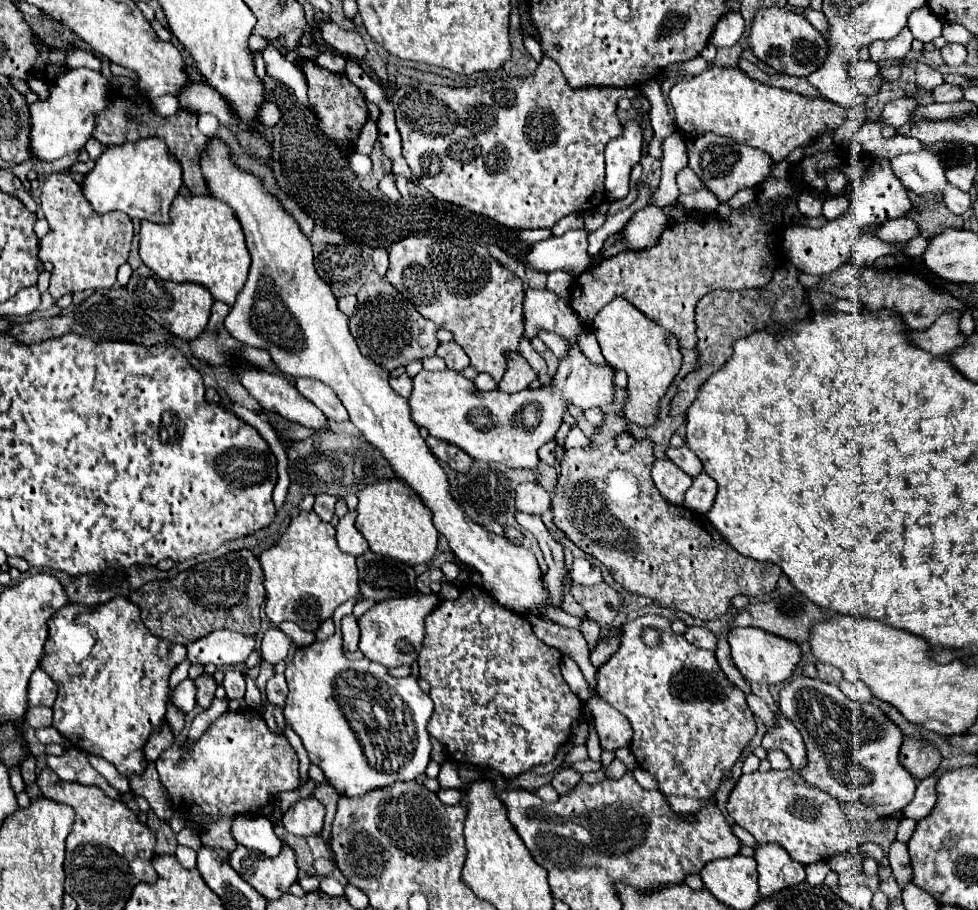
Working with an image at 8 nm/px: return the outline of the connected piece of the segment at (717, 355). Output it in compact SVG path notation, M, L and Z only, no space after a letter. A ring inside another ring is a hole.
M787 264L763 288L755 288L755 290L715 290L715 292L709 292L703 300L699 300L699 304L695 308L697 352L699 352L697 364L699 364L699 368L689 372L679 382L677 394L671 400L671 416L685 416L687 414L685 410L695 400L703 382L729 360L731 342L735 342L737 338L745 338L749 332L755 332L755 330L761 330L761 328L773 324L773 320L779 322L779 324L785 324L785 322L801 320L801 318L811 314L811 308L803 302L805 288L799 284L797 276L799 276L797 268L793 264Z

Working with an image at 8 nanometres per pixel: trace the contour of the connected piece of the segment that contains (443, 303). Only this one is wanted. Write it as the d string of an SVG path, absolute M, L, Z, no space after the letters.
M411 236L389 248L389 270L387 280L397 288L419 312L423 318L433 320L439 328L445 328L455 334L455 342L471 358L471 364L479 372L491 374L495 380L501 380L505 372L505 352L517 350L519 338L523 334L523 286L521 280L503 268L479 242L467 242L453 236Z

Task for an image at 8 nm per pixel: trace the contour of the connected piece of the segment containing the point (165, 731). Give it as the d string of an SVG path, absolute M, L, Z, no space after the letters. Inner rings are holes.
M163 724L163 728L161 728L159 732L153 732L153 734L151 734L149 742L147 742L145 748L143 748L143 756L145 756L145 760L153 762L153 760L159 758L159 754L161 754L163 750L167 750L167 748L171 748L171 746L173 746L173 736L171 736L167 724Z

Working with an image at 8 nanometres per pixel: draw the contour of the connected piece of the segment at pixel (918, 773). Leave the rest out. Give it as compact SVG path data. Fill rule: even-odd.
M905 738L901 746L899 760L911 768L911 774L917 780L923 780L925 776L933 774L939 764L941 764L941 752L929 742L929 740L915 740L915 738Z

